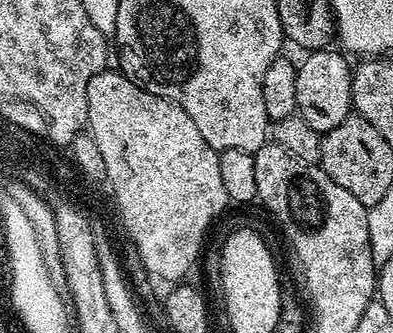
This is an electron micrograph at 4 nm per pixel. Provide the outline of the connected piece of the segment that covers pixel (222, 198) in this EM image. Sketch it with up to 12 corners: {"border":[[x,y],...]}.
{"border":[[119,70],[86,86],[120,220],[183,281],[230,204],[220,153]]}

